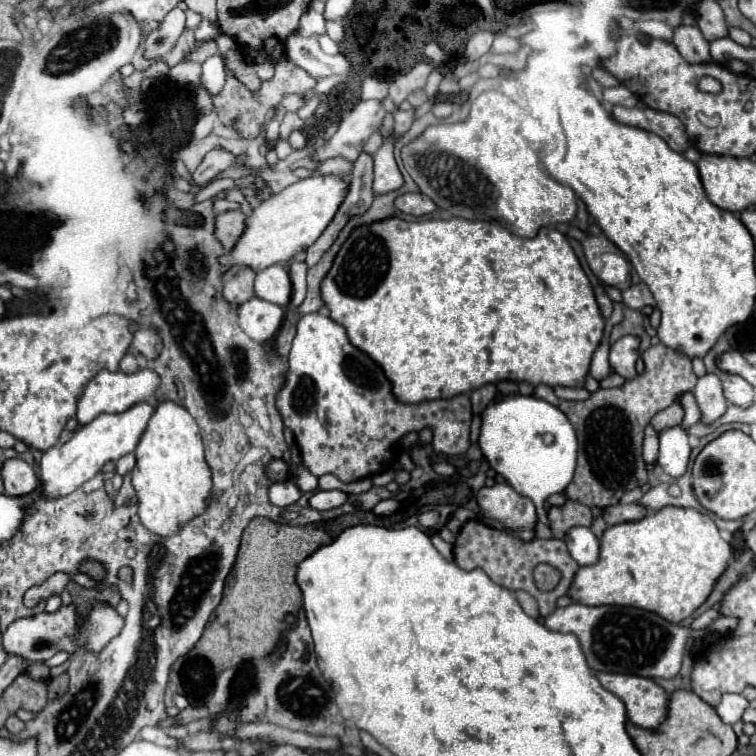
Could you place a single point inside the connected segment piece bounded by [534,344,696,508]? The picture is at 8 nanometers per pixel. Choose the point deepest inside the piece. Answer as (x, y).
(610, 424)

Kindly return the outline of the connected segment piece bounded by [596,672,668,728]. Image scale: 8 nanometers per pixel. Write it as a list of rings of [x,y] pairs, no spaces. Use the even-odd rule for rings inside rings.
[[[598,672],[600,684],[626,704],[626,716],[642,728],[658,728],[666,716],[666,692],[654,680],[634,674]]]

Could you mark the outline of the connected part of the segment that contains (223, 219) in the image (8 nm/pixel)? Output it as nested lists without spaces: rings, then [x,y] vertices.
[[[228,210],[228,212],[216,214],[214,236],[226,252],[234,246],[234,240],[238,240],[238,232],[242,232],[244,220],[246,220],[246,216],[240,210]]]

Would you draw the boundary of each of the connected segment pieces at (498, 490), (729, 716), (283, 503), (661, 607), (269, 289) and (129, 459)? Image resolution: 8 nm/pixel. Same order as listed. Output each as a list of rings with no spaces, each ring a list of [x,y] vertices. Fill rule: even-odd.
[[[494,484],[490,488],[484,486],[476,498],[484,516],[502,522],[522,540],[534,538],[534,524],[538,520],[536,508],[530,498],[520,496],[510,484]]]
[[[724,694],[714,710],[726,724],[734,724],[742,718],[742,712],[746,708],[748,708],[748,700],[742,694]]]
[[[284,480],[284,482],[272,484],[268,488],[268,496],[270,496],[270,502],[274,506],[286,508],[286,506],[294,504],[300,498],[300,490],[298,490],[298,486],[296,486],[294,480]]]
[[[666,506],[642,520],[606,528],[598,560],[578,568],[568,596],[586,606],[618,604],[642,608],[678,624],[704,604],[716,578],[726,570],[730,556],[730,544],[720,538],[710,516],[692,508]]]
[[[280,264],[260,270],[254,280],[254,294],[262,300],[268,300],[272,304],[286,308],[292,296],[292,282],[290,282],[288,270]]]
[[[126,454],[126,456],[122,456],[122,458],[116,462],[116,472],[124,476],[124,474],[128,474],[128,472],[134,468],[134,464],[136,464],[134,454]]]

